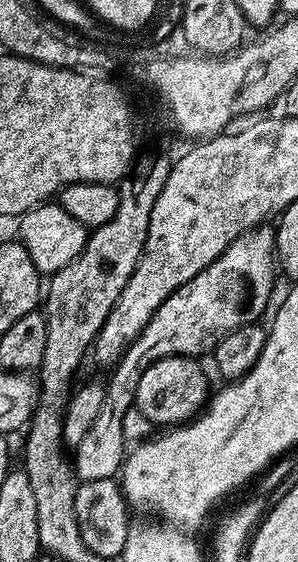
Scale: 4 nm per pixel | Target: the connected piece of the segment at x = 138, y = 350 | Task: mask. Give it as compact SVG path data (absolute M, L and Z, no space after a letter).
M265 222L248 231L244 231L226 248L214 262L184 283L155 311L139 338L131 344L124 355L116 362L111 371L110 380L105 383L102 409L90 426L89 432L81 442L74 446L72 454L75 477L82 482L113 479L123 467L128 450L128 441L122 431L122 420L126 411L135 407L139 379L155 360L172 356L191 356L202 358L211 355L225 336L242 325L257 323L266 310L274 288L274 276L278 274L276 258L276 231L271 223Z

